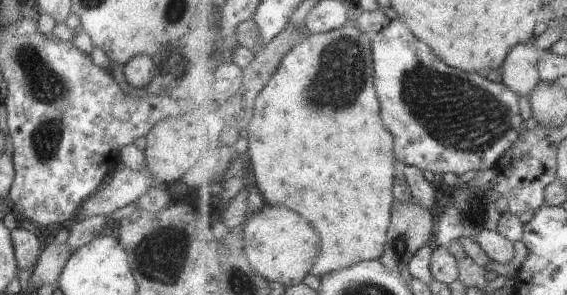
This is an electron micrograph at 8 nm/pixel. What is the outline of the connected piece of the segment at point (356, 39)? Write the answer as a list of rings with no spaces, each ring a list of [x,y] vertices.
[[[355,16],[350,19],[349,24],[338,29],[323,34],[306,35],[282,58],[276,73],[256,98],[256,113],[254,113],[252,125],[240,143],[247,149],[251,165],[254,167],[256,184],[260,187],[262,195],[266,197],[266,201],[272,205],[286,205],[288,209],[294,209],[296,213],[306,217],[318,229],[318,233],[322,233],[322,257],[318,259],[318,265],[314,265],[312,274],[318,275],[322,279],[322,276],[330,271],[346,269],[346,267],[352,267],[361,261],[378,260],[383,256],[393,219],[393,207],[396,202],[393,187],[395,186],[398,161],[394,151],[395,139],[382,117],[381,101],[378,99],[375,85],[372,35],[363,32],[356,25]]]

